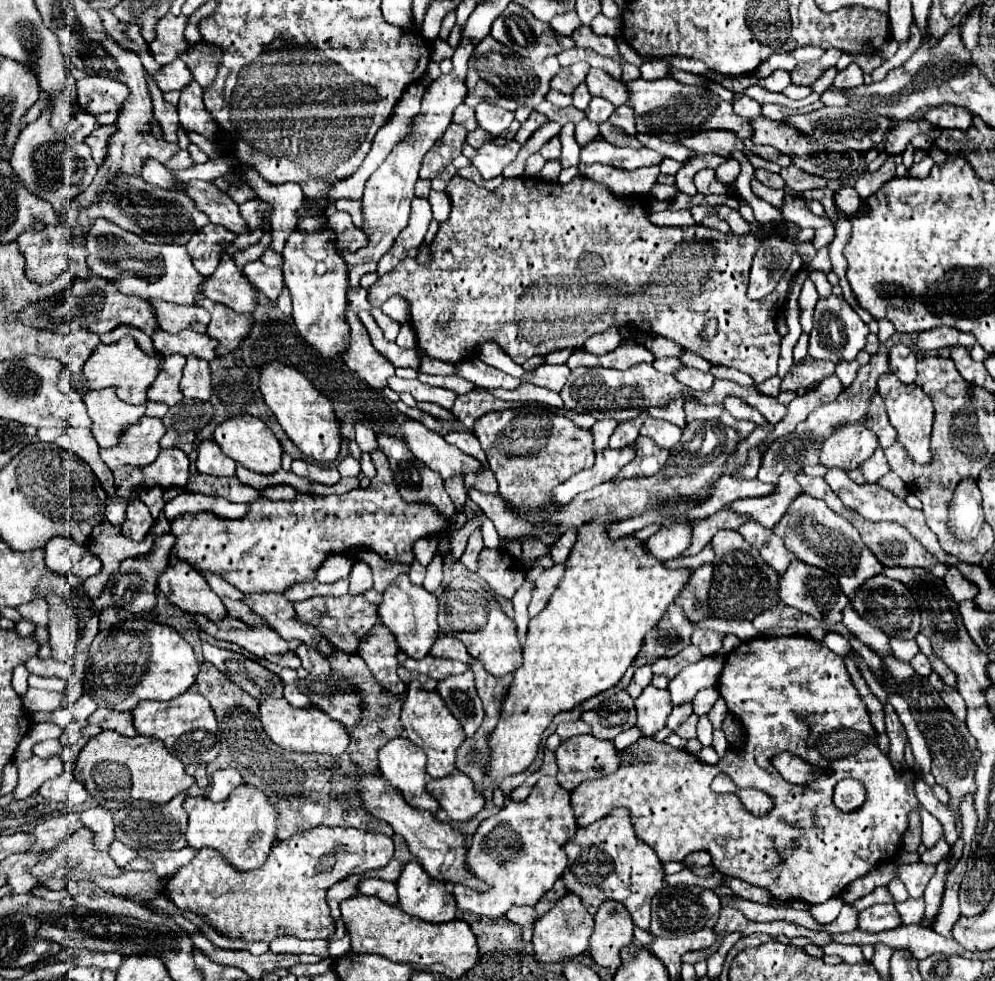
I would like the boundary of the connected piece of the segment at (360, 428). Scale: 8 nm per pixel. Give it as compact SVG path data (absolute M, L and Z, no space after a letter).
M356 423L356 443L358 443L358 447L360 447L364 453L372 453L372 451L378 449L374 431L368 429L368 427L364 427L362 423Z

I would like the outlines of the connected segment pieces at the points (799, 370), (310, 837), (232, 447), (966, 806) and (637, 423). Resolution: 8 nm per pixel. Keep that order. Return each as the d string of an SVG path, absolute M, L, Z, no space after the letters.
M806 357L804 361L792 365L788 375L782 379L782 391L798 391L806 389L818 379L824 379L826 375L834 373L834 363L832 361L816 361L812 357Z
M320 825L310 831L296 833L286 841L278 841L272 847L266 863L258 871L250 871L250 875L238 875L238 871L230 871L218 851L198 851L198 855L186 867L180 867L178 873L166 881L166 895L180 911L192 911L196 915L206 917L220 935L230 939L242 939L246 943L270 943L278 937L330 939L336 931L336 923L330 917L326 891L336 881L342 881L350 875L362 875L364 871L386 867L392 859L392 853L392 839L382 833Z
M238 415L232 417L224 423L220 423L214 431L214 441L220 445L222 453L230 459L234 459L236 463L240 463L242 467L254 471L254 473L262 473L262 475L272 475L276 471L280 471L280 459L282 459L282 447L278 443L278 439L274 437L274 433L264 425L262 419L252 417L252 415Z
M972 795L970 799L966 799L966 803L962 803L962 839L966 841L966 847L974 835L974 827L976 827L976 811L974 811L974 805L972 805Z
M632 419L632 421L624 421L620 423L612 437L610 437L610 447L614 449L620 449L620 447L628 447L636 441L636 437L640 435L640 427L642 427L642 421L640 419Z

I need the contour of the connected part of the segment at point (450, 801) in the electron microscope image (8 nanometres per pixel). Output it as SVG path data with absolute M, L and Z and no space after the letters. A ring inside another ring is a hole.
M454 771L444 779L428 781L428 793L440 803L450 821L468 821L484 809L484 795L474 787L472 779L462 771Z

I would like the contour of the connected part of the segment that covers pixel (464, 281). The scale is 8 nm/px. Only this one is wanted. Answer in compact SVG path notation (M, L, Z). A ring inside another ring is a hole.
M454 175L446 187L446 195L452 201L452 213L444 223L440 223L440 229L430 245L434 255L434 263L430 263L432 267L418 267L414 259L406 257L390 273L378 277L378 281L368 289L368 301L372 303L372 307L382 305L390 295L400 295L408 301L418 347L422 347L430 357L458 363L462 359L468 359L482 341L492 339L512 359L518 359L518 365L522 365L522 359L528 361L534 355L584 347L586 337L582 337L580 333L586 331L590 323L592 325L586 333L590 337L612 325L632 323L646 333L662 335L680 343L682 347L686 347L686 351L704 357L712 365L726 365L748 373L756 383L776 375L780 357L776 315L780 311L776 311L778 307L774 307L776 303L772 301L772 297L786 297L784 285L780 285L778 293L770 295L768 299L760 299L766 311L754 311L750 303L750 307L744 307L744 321L722 323L718 325L718 331L712 339L702 337L702 331L706 327L704 321L714 319L712 313L718 287L722 283L748 285L754 253L766 239L762 237L758 241L758 233L762 235L762 231L766 229L758 229L748 235L736 235L720 233L718 229L704 225L658 227L648 221L648 211L644 209L642 201L624 203L624 199L616 199L604 185L584 177L576 177L568 185L548 183L538 177L504 179L504 183L496 191L486 191L476 183ZM670 251L674 251L674 259L670 263L676 267L692 265L692 269L706 271L706 267L710 267L710 259L714 259L714 267L706 271L706 287L702 287L698 295L690 295L690 291L686 291L686 281L674 281L666 289L666 295L662 295L662 299L642 299L642 291L650 291L650 283L658 279L658 275L654 275L654 271L658 271L658 263L662 263L662 259L666 259ZM590 295L592 299L598 299L598 309L592 311L602 313L588 313ZM444 311L452 313L448 321L440 319Z

